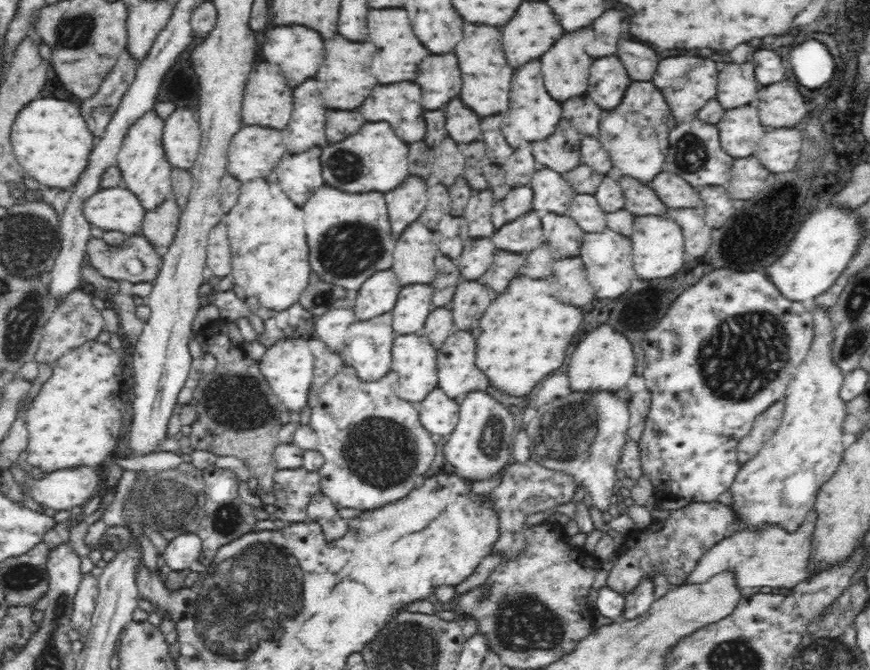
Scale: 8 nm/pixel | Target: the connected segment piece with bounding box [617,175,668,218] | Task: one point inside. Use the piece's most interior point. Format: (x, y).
(640, 199)

